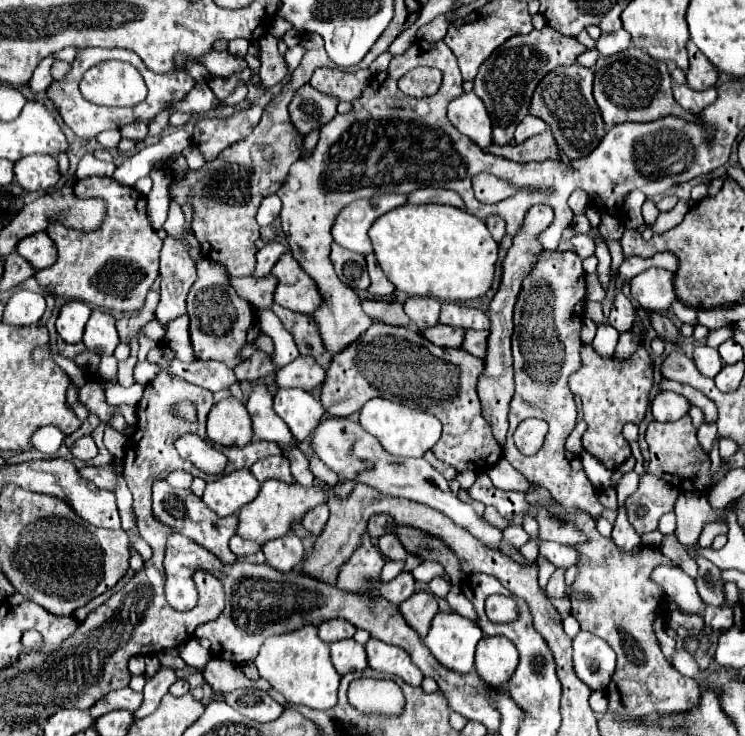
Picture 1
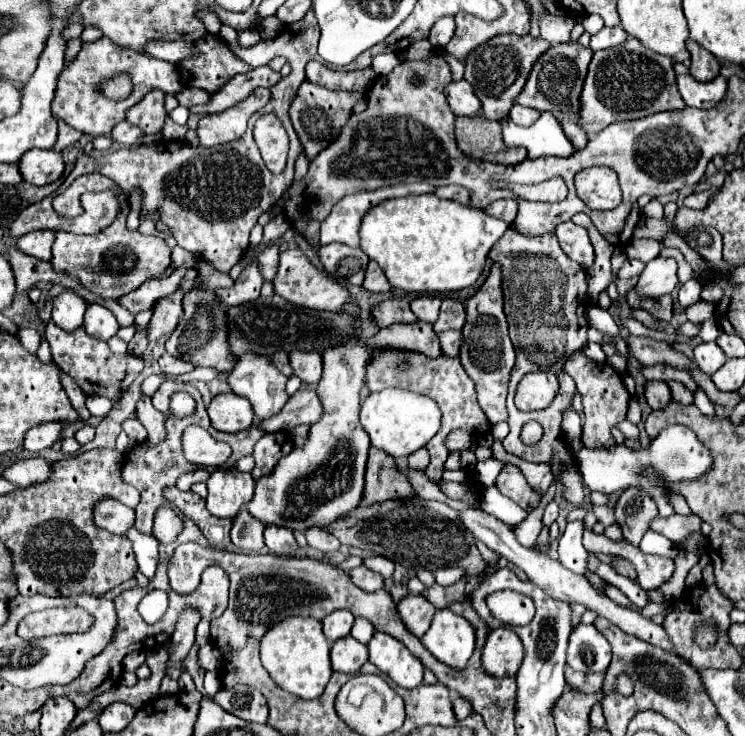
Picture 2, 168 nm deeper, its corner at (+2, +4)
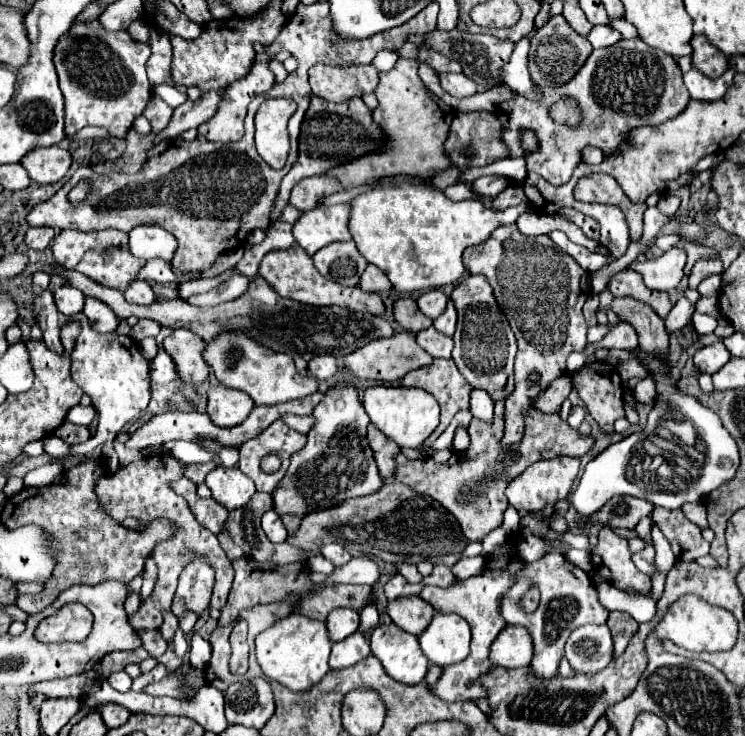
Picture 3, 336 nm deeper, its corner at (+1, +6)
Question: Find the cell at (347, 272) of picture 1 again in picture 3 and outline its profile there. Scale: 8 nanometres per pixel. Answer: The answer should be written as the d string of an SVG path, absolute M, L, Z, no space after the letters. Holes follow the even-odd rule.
M334 242L326 248L320 248L314 256L316 270L338 284L358 286L364 268L368 266L366 258L356 250L354 242Z

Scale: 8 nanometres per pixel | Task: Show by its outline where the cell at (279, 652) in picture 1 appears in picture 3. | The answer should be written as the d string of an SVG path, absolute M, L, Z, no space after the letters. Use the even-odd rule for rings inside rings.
M290 614L278 620L274 626L266 628L256 638L256 658L262 672L268 678L296 692L310 690L312 686L316 686L316 682L320 682L320 678L324 678L324 674L330 672L328 666L330 648L332 640L328 636L326 624L302 614Z

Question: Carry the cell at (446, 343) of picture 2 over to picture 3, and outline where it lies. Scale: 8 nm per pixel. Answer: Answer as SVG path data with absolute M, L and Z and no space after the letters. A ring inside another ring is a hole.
M434 326L426 328L424 332L418 332L418 344L426 348L426 352L434 358L450 358L452 346L454 346L452 338L440 334Z

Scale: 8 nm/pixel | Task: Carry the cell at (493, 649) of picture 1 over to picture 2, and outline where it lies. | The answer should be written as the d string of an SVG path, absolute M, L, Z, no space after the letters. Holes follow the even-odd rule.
M497 628L491 630L487 636L487 642L483 646L483 668L491 676L503 678L503 676L515 676L521 662L523 662L525 650L519 640L519 636L511 628Z

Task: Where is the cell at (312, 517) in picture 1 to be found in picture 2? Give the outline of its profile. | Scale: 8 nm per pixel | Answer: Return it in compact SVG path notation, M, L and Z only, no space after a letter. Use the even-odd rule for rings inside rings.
M309 528L309 530L305 532L305 536L307 536L309 546L317 548L317 550L323 552L323 554L335 552L335 550L339 550L339 546L341 546L339 540L335 540L335 536L331 536L329 532L325 532L325 530L321 530L321 528Z

